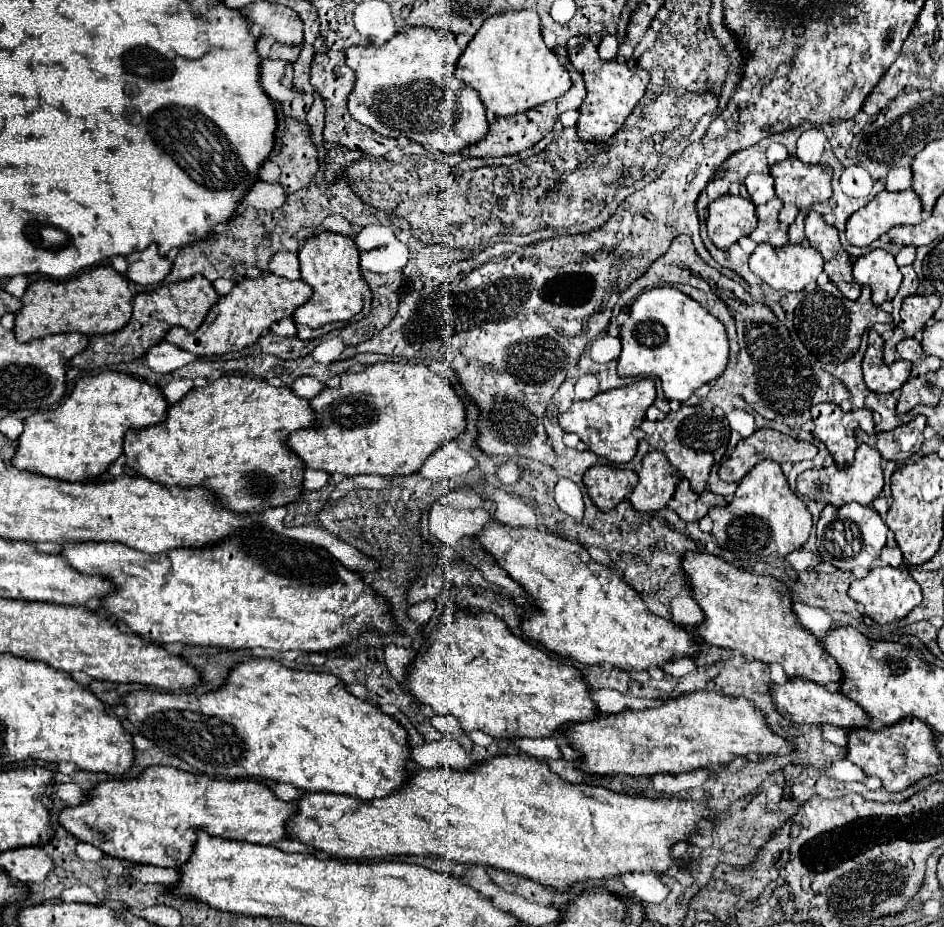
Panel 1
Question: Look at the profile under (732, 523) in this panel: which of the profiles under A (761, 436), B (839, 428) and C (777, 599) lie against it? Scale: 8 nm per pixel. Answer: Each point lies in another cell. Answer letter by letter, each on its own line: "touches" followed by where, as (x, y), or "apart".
A: touches (760, 462)
B: apart
C: touches (741, 567)

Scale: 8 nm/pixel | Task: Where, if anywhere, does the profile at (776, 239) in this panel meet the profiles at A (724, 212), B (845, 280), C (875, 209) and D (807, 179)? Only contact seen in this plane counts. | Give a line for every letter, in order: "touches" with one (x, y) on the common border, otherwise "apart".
A: touches (756, 222)
B: apart
C: apart
D: touches (780, 208)

